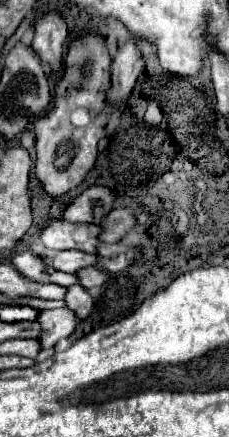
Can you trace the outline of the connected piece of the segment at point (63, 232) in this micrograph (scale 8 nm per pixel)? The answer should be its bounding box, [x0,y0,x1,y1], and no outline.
[41,219,99,253]

